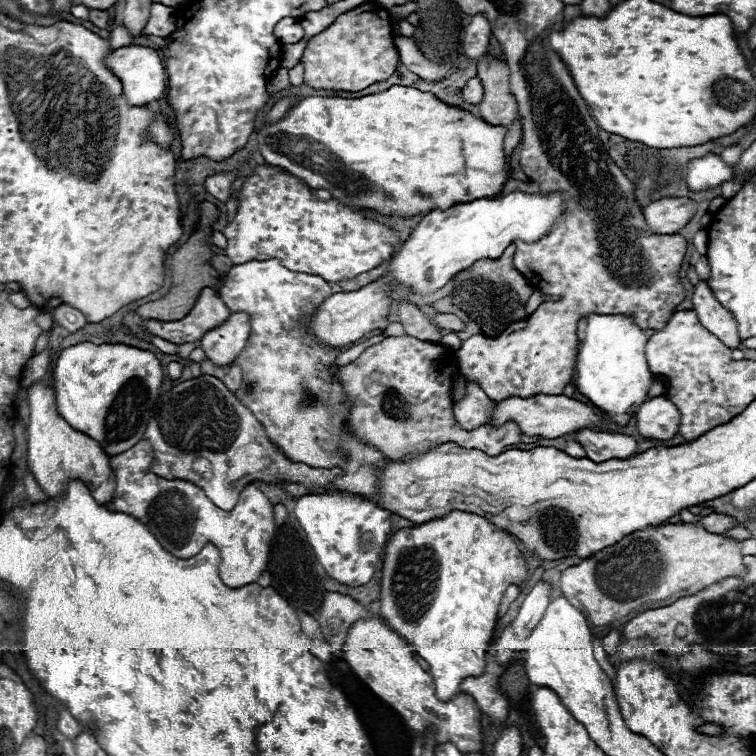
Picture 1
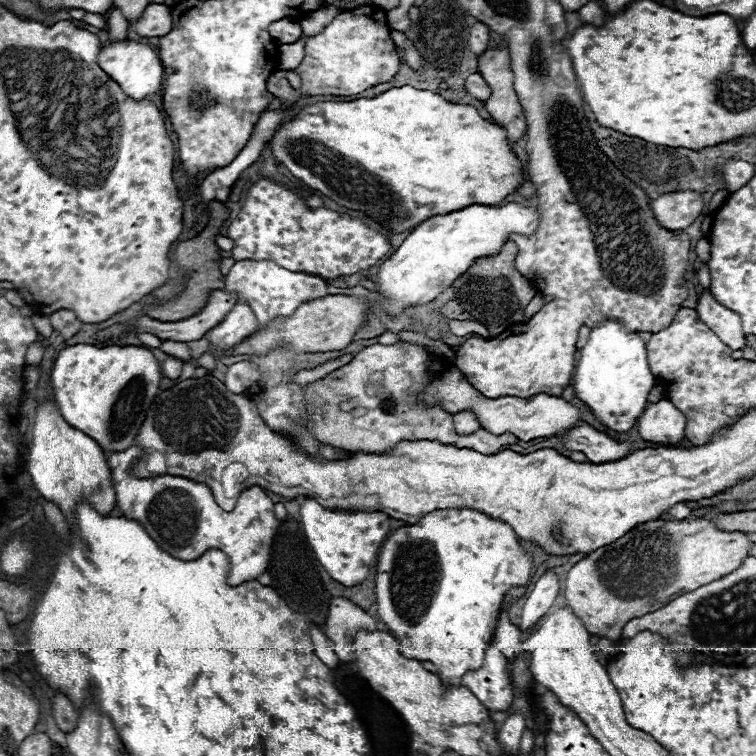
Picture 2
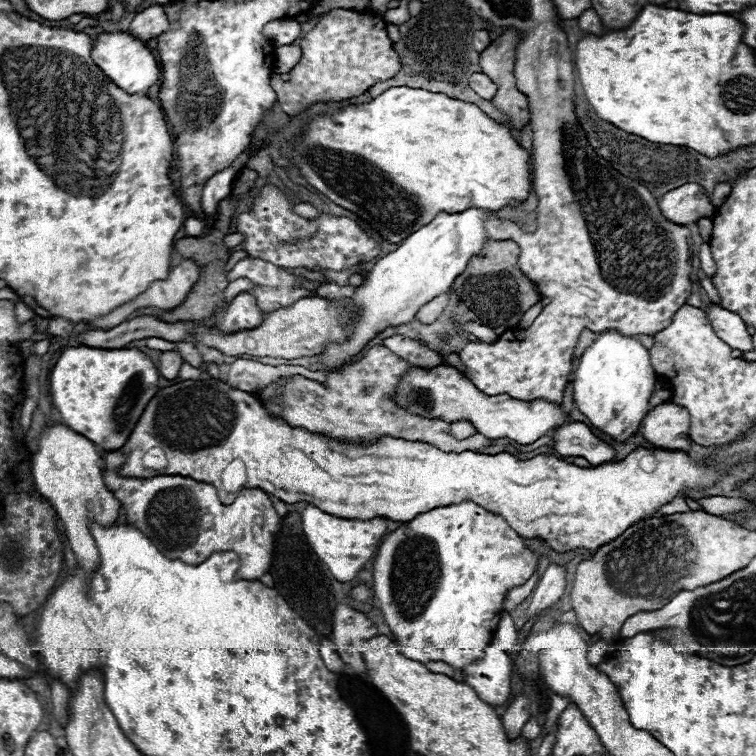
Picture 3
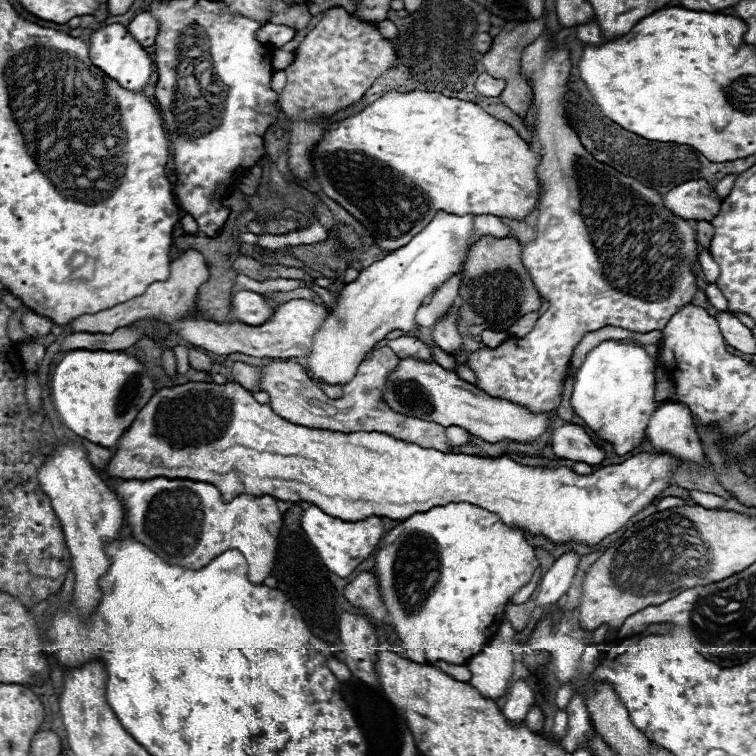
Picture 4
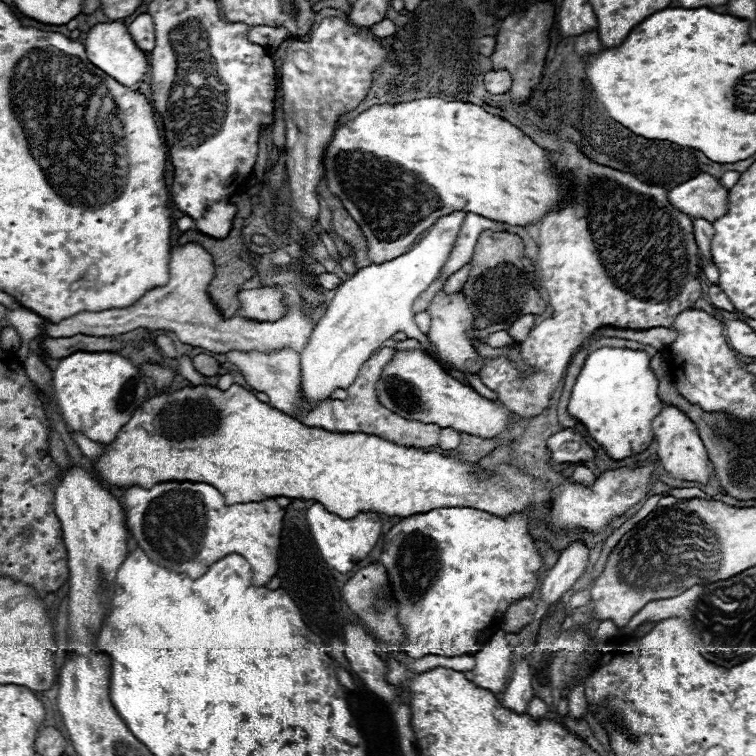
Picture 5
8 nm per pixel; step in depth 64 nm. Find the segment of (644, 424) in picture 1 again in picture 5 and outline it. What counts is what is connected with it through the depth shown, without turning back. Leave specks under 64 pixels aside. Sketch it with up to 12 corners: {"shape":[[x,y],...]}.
{"shape":[[676,406],[652,420],[666,472],[708,482],[710,460],[694,422]]}

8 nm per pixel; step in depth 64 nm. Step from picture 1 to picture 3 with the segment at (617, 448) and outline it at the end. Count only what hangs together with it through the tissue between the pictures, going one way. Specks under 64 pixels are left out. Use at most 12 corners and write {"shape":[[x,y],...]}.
{"shape":[[584,422],[554,430],[560,456],[584,456],[592,466],[610,462],[616,450]]}

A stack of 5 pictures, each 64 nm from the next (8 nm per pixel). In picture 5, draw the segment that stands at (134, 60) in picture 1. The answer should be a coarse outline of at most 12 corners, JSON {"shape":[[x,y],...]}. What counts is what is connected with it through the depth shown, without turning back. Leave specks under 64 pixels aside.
{"shape":[[120,22],[96,24],[88,60],[122,86],[148,72],[148,56]]}

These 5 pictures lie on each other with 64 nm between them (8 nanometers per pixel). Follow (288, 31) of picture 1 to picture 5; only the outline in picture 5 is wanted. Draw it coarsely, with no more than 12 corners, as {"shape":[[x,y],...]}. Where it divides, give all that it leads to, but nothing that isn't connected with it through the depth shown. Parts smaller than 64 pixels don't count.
{"shape":[[252,26],[250,42],[278,48],[288,40],[284,26]]}

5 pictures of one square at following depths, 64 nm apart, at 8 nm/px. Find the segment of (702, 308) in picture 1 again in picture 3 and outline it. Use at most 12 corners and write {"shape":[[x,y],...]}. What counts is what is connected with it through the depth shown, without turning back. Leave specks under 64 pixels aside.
{"shape":[[718,304],[706,318],[732,350],[752,350],[742,318]]}

